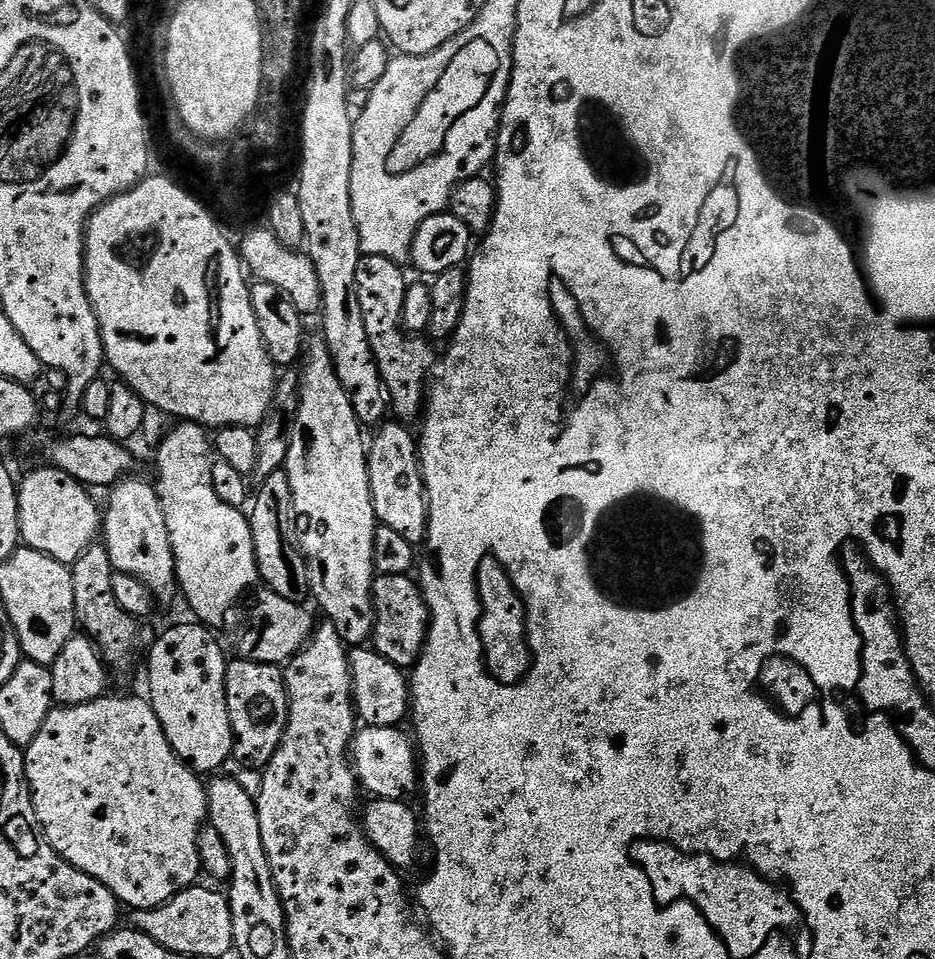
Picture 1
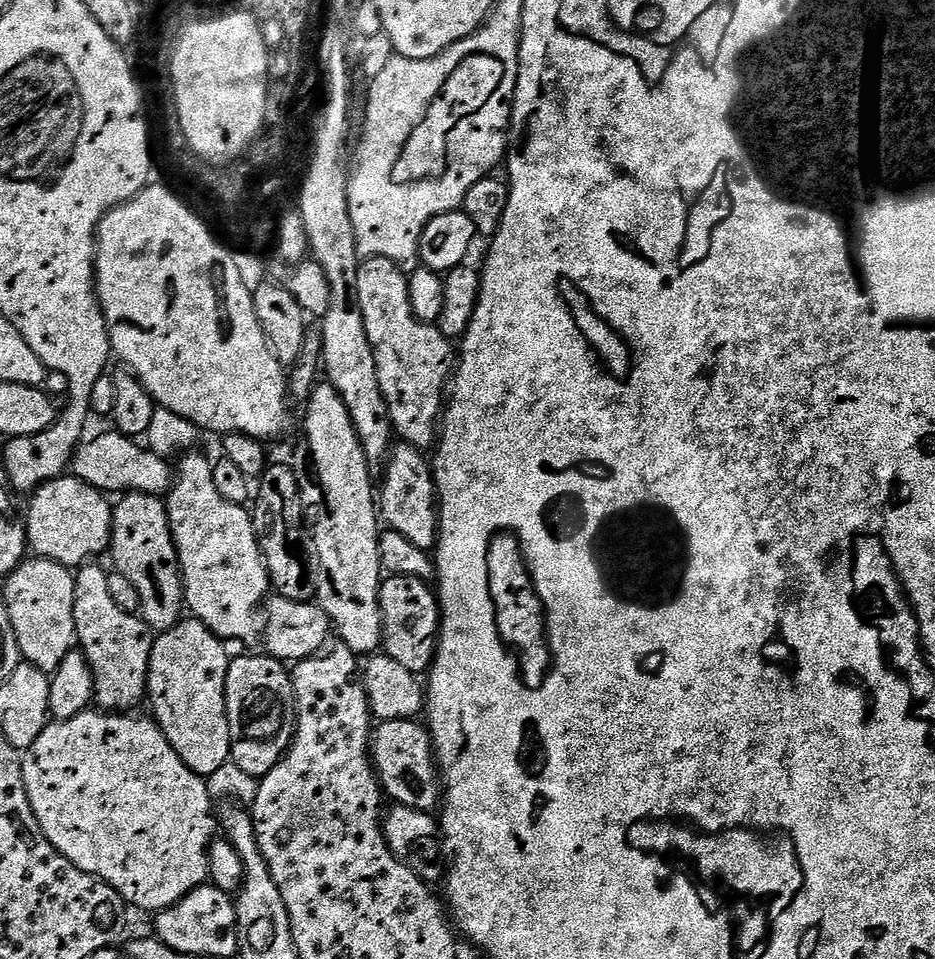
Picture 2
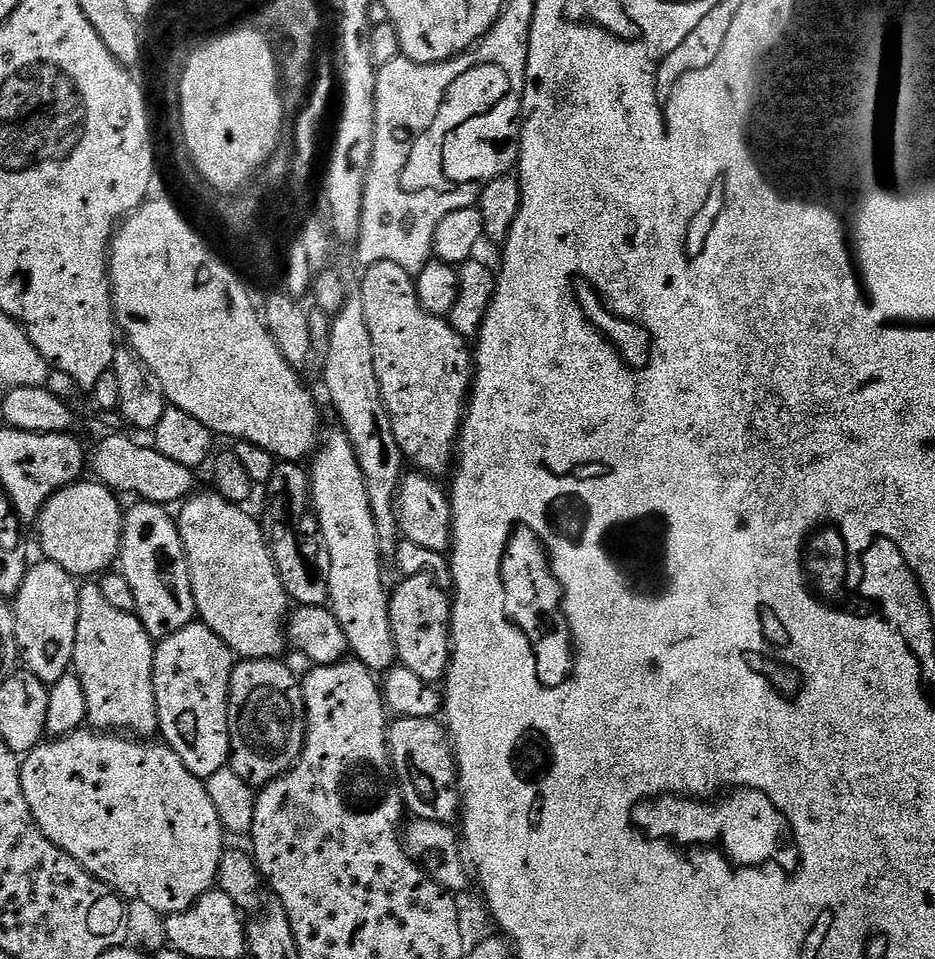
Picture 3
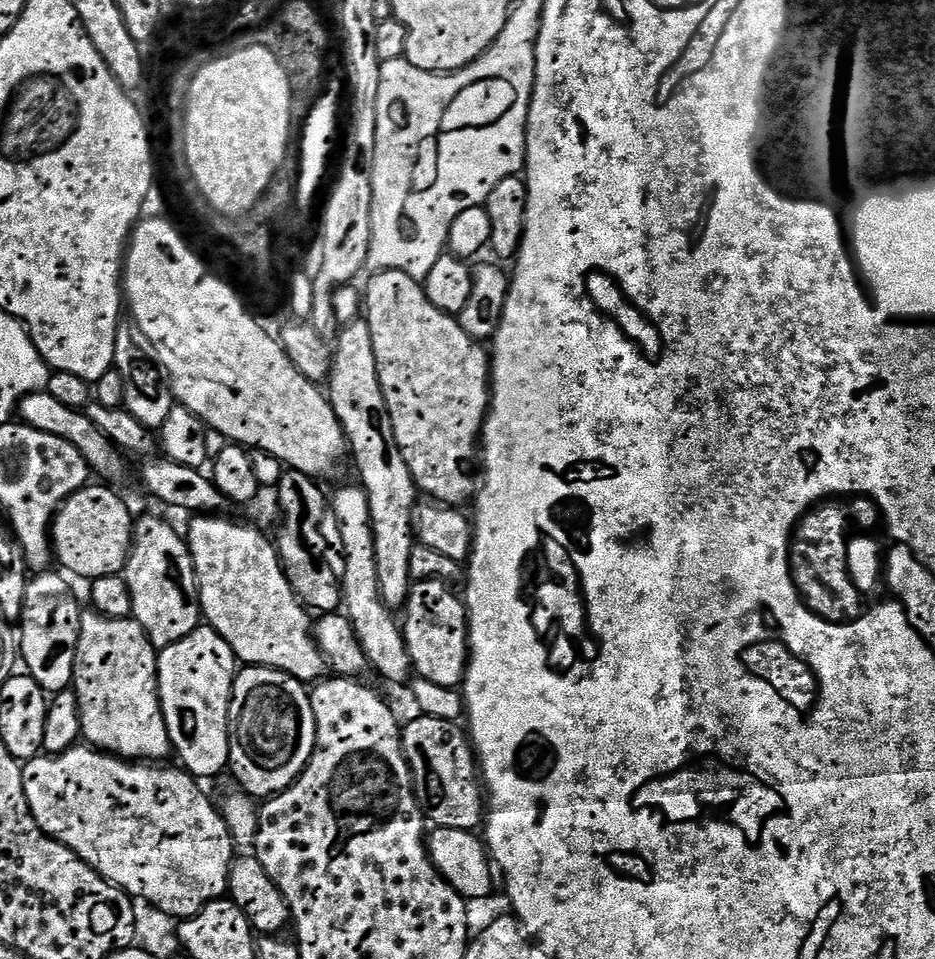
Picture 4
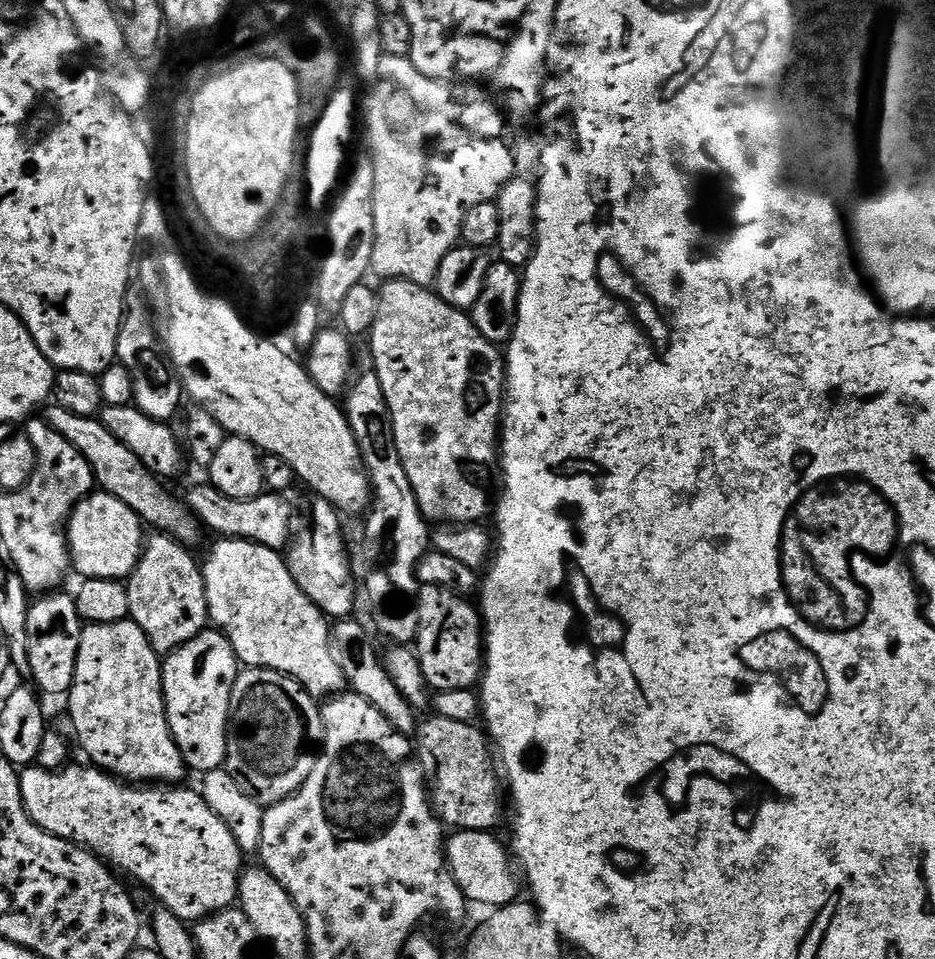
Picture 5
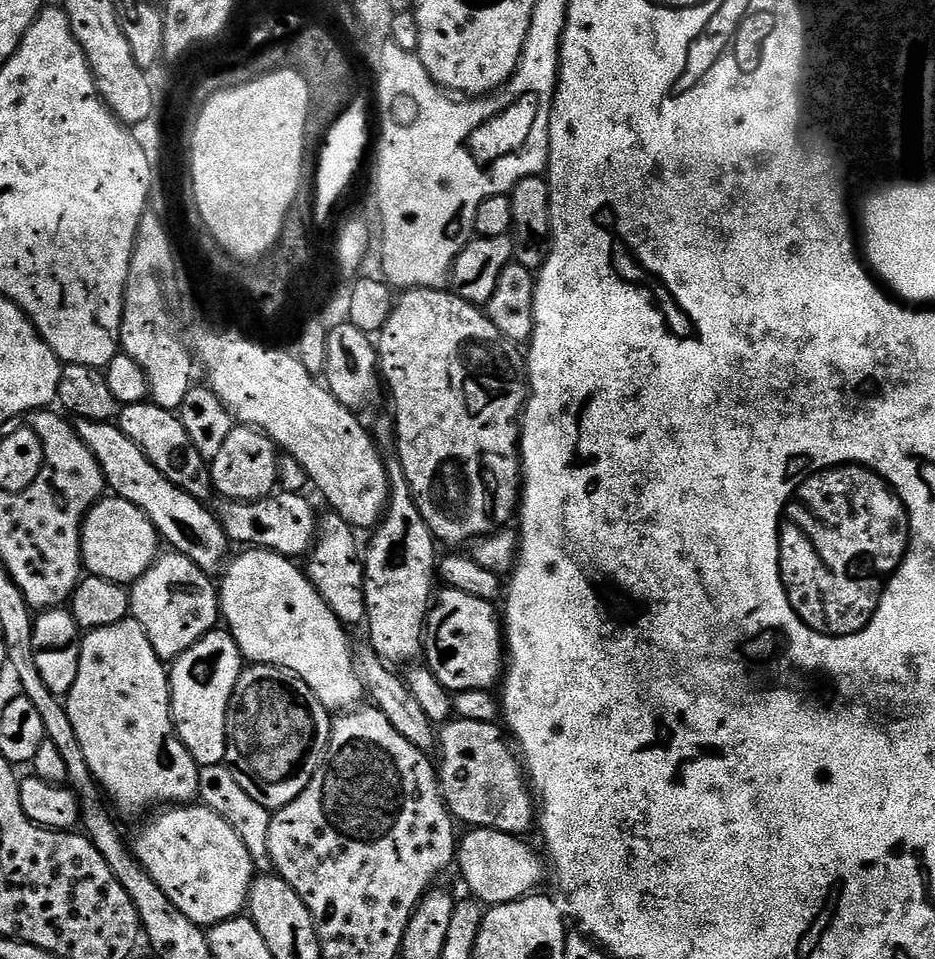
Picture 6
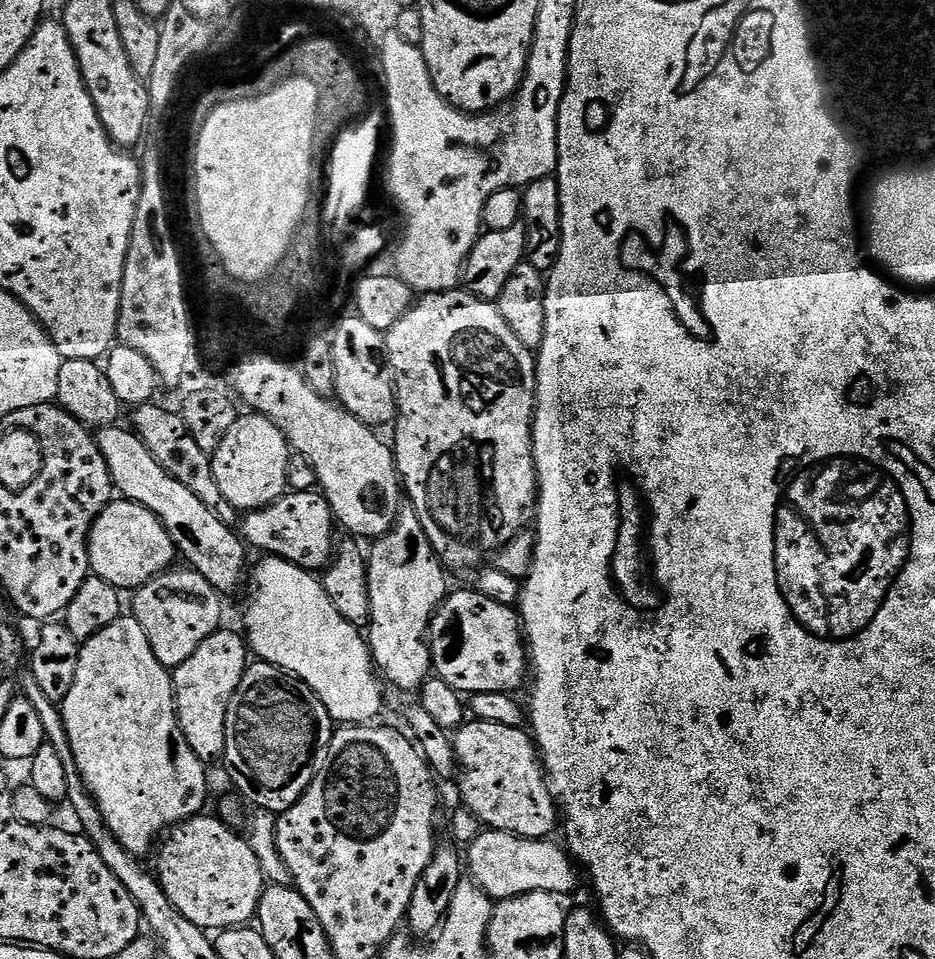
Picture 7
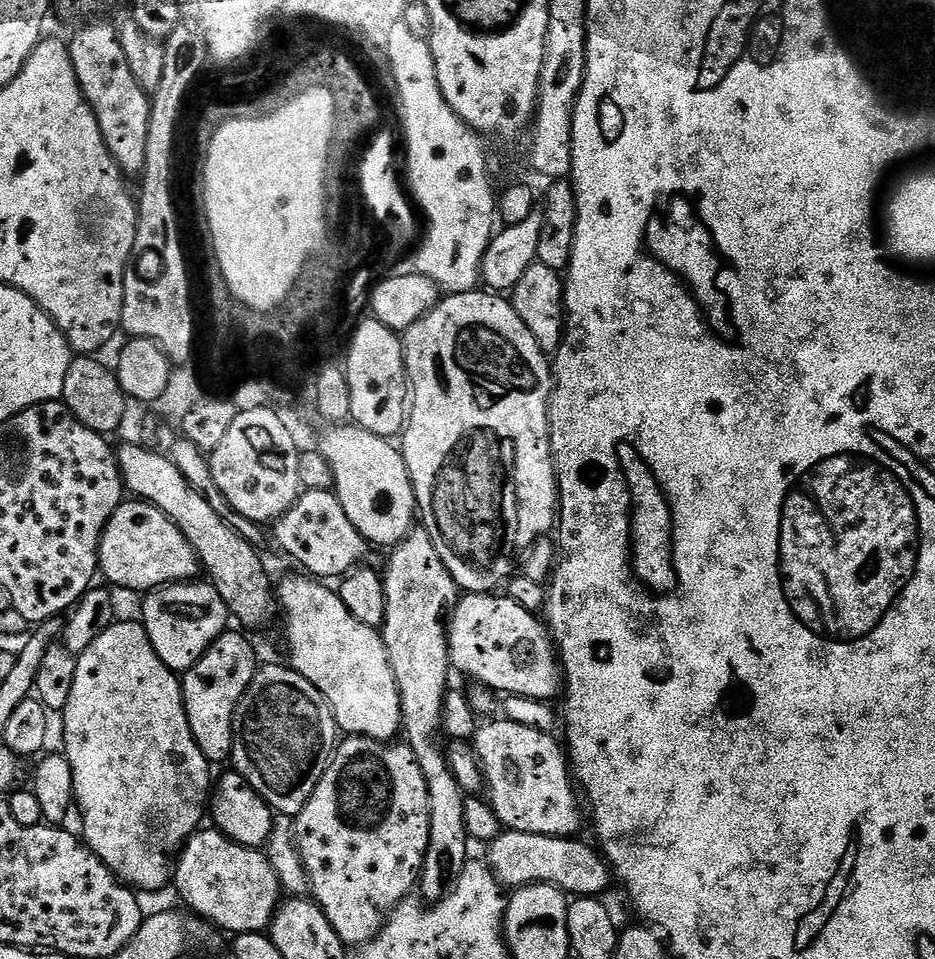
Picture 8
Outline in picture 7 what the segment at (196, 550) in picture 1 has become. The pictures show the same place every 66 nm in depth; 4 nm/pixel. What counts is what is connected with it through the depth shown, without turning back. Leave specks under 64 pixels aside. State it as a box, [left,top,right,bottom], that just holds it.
[244,556,384,726]

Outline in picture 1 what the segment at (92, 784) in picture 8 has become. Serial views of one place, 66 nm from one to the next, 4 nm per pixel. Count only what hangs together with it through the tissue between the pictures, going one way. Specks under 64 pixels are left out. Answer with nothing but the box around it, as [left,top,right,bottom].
[71,543,150,672]

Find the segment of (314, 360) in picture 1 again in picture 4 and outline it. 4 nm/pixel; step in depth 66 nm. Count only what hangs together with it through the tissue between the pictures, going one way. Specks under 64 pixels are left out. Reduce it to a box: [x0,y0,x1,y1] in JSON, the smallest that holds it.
[330,488,412,684]

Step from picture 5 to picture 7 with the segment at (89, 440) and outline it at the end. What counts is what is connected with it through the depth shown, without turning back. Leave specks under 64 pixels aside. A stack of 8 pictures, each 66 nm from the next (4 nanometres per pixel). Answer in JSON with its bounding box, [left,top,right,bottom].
[95,426,249,594]

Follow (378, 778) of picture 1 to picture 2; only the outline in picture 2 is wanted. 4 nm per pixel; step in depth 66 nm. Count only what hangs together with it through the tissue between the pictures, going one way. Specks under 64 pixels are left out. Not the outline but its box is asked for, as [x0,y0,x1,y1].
[370,720,442,812]

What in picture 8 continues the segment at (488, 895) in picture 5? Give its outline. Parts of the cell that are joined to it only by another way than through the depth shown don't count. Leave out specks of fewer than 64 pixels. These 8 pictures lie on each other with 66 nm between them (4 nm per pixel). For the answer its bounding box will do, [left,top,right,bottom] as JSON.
[486,830,614,898]

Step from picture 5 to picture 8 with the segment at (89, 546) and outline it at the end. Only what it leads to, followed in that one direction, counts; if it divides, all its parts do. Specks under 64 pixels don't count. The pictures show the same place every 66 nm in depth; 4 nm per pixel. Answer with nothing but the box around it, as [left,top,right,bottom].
[98,498,202,594]

